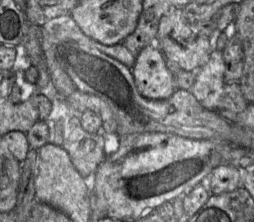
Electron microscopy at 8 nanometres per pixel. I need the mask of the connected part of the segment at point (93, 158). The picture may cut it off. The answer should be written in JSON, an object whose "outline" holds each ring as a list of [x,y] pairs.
{"outline":[[[76,117],[63,121],[62,148],[68,152],[74,167],[84,179],[94,174],[106,158],[104,136],[85,131]]]}

